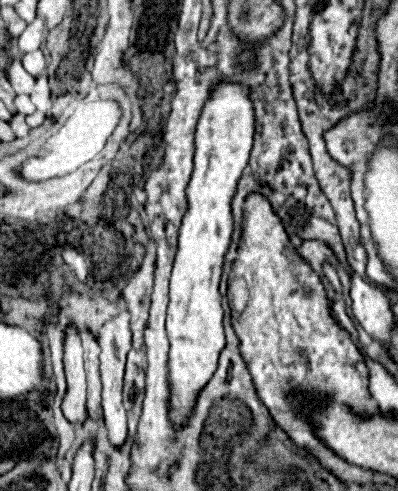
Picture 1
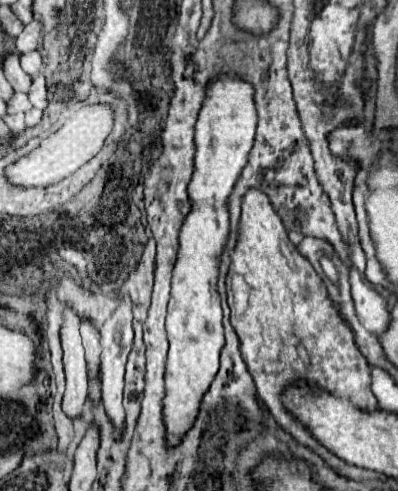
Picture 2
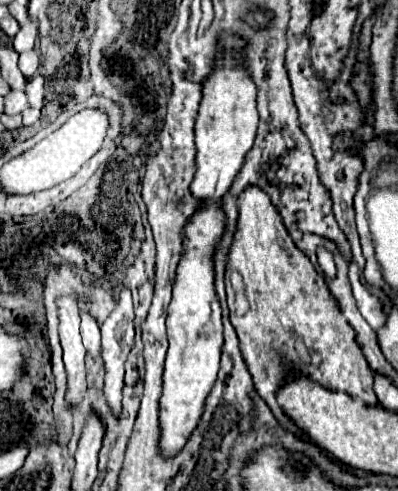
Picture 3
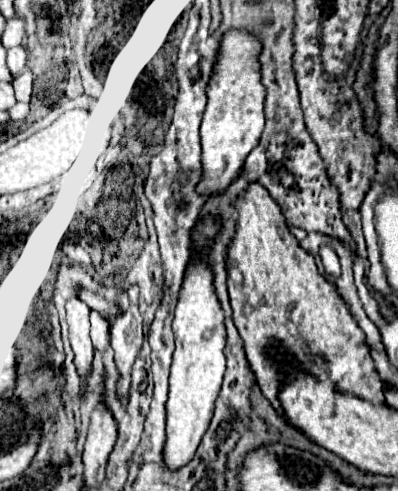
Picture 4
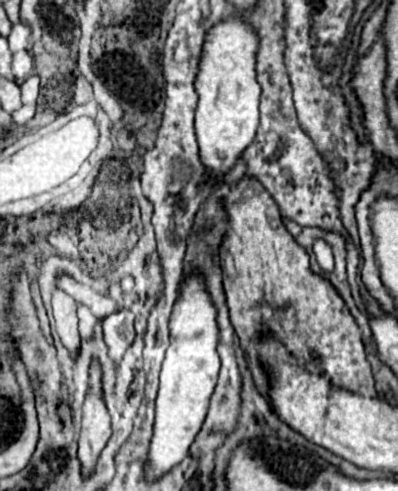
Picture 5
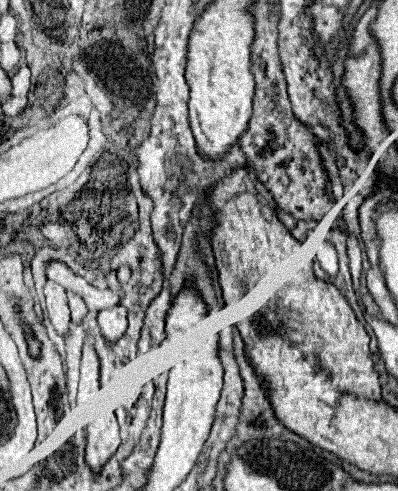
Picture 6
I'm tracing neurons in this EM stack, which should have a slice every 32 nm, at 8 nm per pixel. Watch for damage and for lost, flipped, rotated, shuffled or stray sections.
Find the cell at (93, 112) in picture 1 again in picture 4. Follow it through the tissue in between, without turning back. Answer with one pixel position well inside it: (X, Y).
(32, 163)

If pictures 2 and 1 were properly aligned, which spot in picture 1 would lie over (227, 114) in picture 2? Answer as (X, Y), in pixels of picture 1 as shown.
(227, 114)

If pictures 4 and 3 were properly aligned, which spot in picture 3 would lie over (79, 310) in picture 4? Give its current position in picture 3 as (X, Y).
(67, 305)

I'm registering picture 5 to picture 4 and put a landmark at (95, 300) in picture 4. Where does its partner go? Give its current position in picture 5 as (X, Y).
(85, 295)

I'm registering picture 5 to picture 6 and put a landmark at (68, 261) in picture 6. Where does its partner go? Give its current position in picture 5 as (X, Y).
(73, 267)

